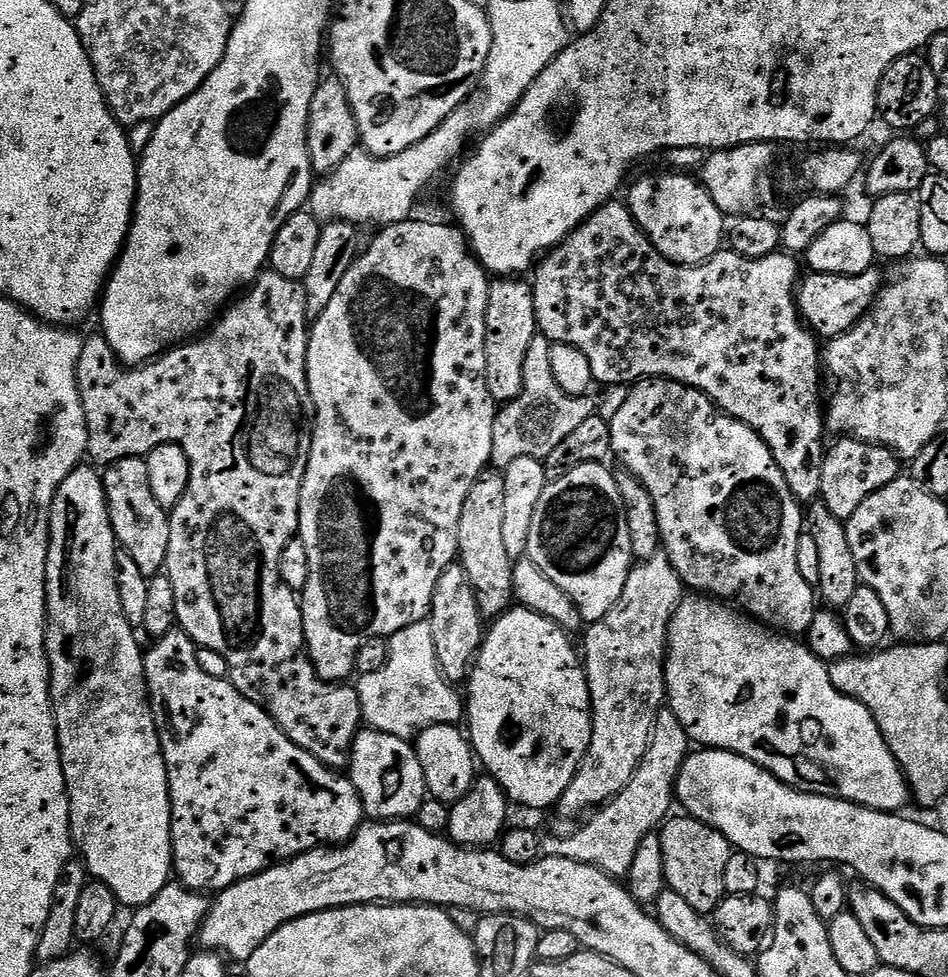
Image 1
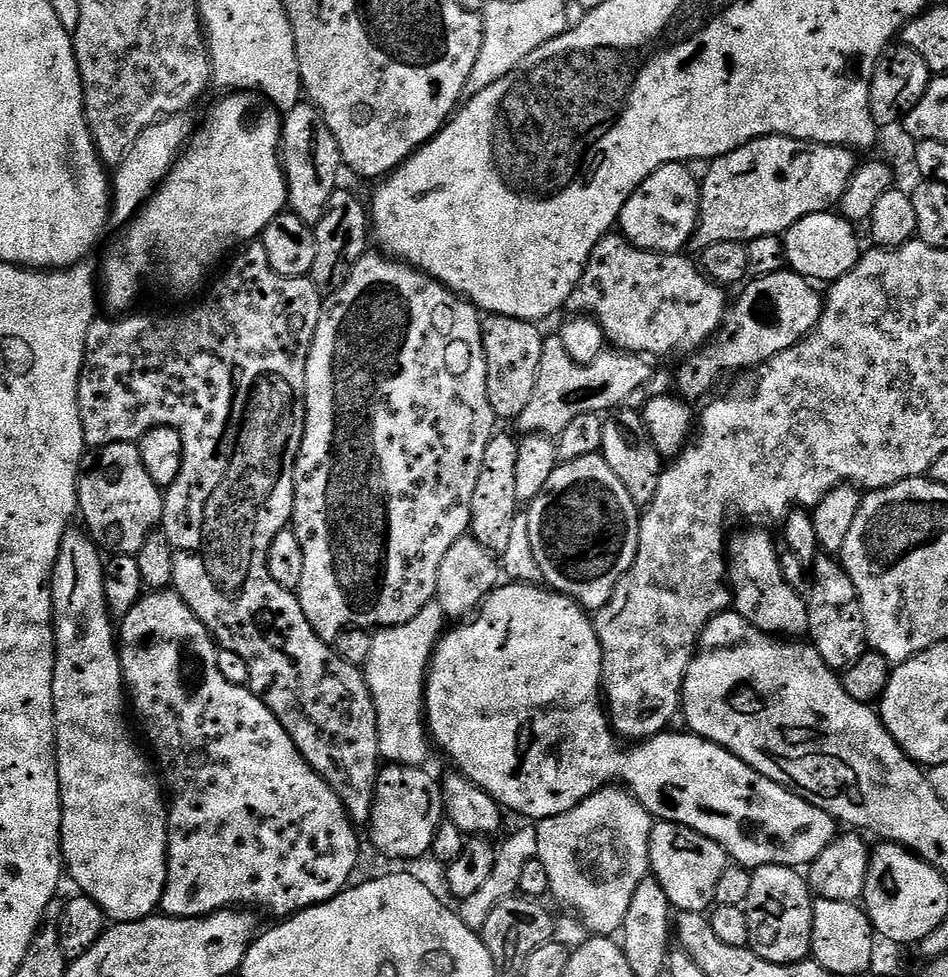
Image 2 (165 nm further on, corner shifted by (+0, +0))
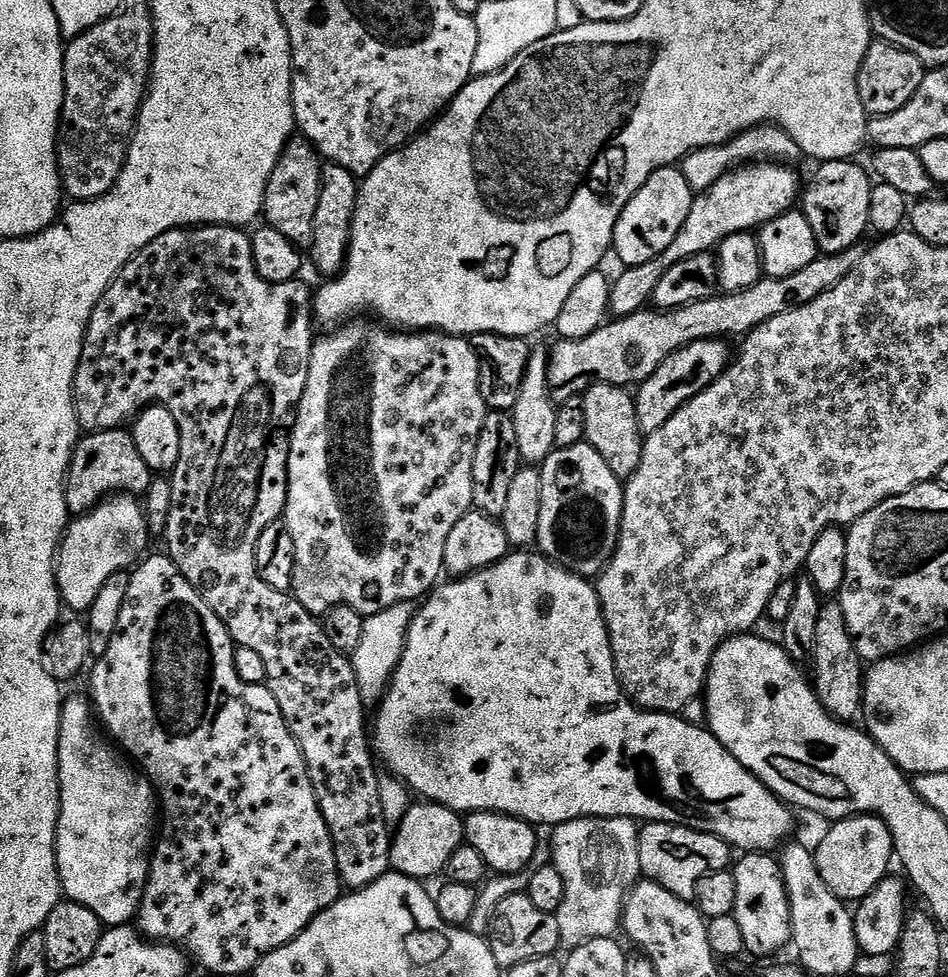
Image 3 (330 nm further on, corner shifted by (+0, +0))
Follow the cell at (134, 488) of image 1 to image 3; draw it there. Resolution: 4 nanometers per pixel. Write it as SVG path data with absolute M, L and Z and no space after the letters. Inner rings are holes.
M107 428L101 432L90 432L81 435L76 441L76 449L72 451L72 464L68 468L66 483L64 485L64 497L69 513L73 517L91 512L102 500L117 494L143 494L152 485L154 474L142 462L142 454L138 454L138 446L134 446L134 438L131 431L124 428Z

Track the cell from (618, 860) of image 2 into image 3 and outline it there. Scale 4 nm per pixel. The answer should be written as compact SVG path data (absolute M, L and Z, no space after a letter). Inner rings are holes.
M587 816L551 829L551 863L566 884L562 906L555 913L560 942L565 949L577 948L594 938L615 937L621 931L624 899L642 876L638 862L639 837L637 821L627 816Z

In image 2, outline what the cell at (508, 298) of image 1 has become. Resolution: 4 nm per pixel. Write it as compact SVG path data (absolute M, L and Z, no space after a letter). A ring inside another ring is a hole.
M488 314L483 317L482 323L490 406L497 421L515 422L534 394L534 382L538 382L538 366L542 362L546 336L536 329L539 327L531 320Z

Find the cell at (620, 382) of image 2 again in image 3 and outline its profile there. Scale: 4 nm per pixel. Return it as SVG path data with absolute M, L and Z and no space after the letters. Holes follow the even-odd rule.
M860 246L847 248L833 256L820 254L806 266L806 270L798 270L798 274L777 280L762 278L743 292L724 292L711 300L671 310L641 310L632 316L609 319L586 338L557 339L548 357L548 389L552 399L563 402L583 396L586 389L595 384L639 386L658 370L658 366L662 366L662 362L666 362L666 358L670 358L670 354L674 354L674 350L682 350L682 346L690 346L690 342L724 340L728 336L743 338L758 326L770 322L770 318L806 306L838 286L838 282L862 262L864 254L865 249Z

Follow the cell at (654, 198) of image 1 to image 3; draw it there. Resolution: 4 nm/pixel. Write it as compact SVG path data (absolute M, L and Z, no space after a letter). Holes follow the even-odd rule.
M679 167L659 168L654 174L650 174L650 178L641 186L638 194L634 194L630 202L626 202L614 226L611 251L614 256L616 252L621 265L629 268L638 267L661 255L674 238L678 237L680 229L686 225L693 199L690 182L686 182Z

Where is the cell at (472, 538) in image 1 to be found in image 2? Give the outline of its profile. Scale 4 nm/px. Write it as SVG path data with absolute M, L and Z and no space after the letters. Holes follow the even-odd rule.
M504 430L497 431L490 438L490 446L486 446L486 455L482 458L482 470L478 473L478 482L474 485L474 502L470 506L470 522L472 527L470 534L482 546L486 546L494 554L506 550L510 539L510 529L514 527L514 518L518 515L518 474L515 468L518 466L518 440L517 437L507 436Z

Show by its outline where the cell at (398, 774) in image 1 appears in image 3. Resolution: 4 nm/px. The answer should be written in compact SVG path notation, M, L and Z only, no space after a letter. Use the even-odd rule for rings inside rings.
M416 802L406 810L399 824L395 825L392 836L391 867L421 882L428 882L431 876L445 871L450 862L450 854L465 843L464 822L461 813L452 808L431 802Z

